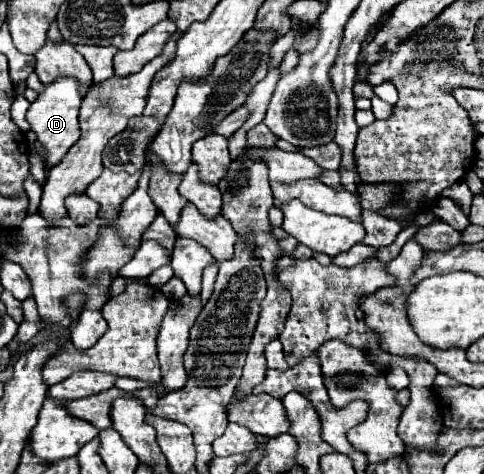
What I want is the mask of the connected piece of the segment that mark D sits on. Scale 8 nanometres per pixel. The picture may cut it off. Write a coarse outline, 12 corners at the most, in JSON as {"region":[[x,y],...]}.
{"region":[[74,78],[38,94],[26,120],[56,166],[80,138]]}

